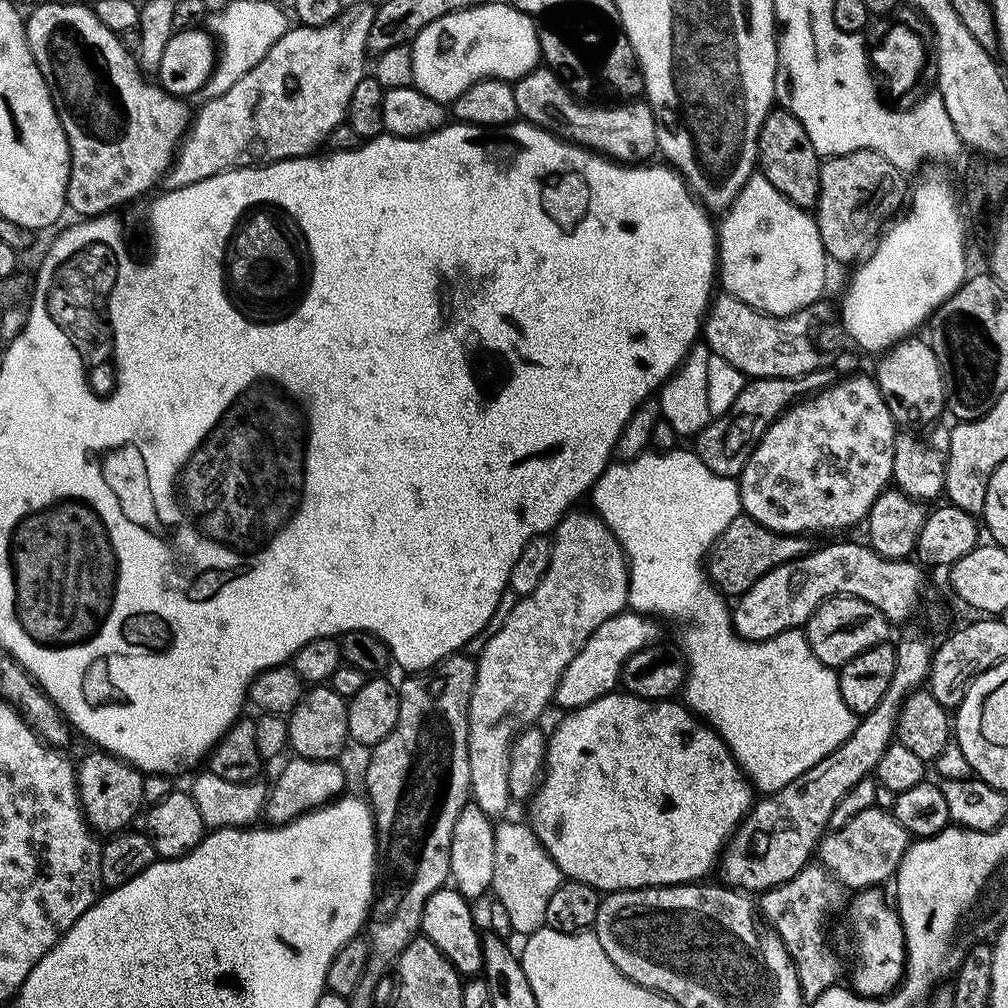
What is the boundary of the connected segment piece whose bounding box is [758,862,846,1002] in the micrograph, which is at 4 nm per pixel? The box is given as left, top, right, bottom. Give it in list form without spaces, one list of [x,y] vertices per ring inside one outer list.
[[[809,862],[798,874],[794,875],[794,878],[759,893],[758,911],[768,927],[778,934],[778,938],[782,938],[792,959],[792,965],[796,967],[798,982],[805,1001],[814,1001],[827,988],[837,987],[841,983],[840,960],[836,957],[835,950],[828,945],[828,912],[836,912],[840,907],[841,911],[845,907],[846,896],[844,900],[844,895],[846,895],[844,885],[837,882],[819,862]]]

